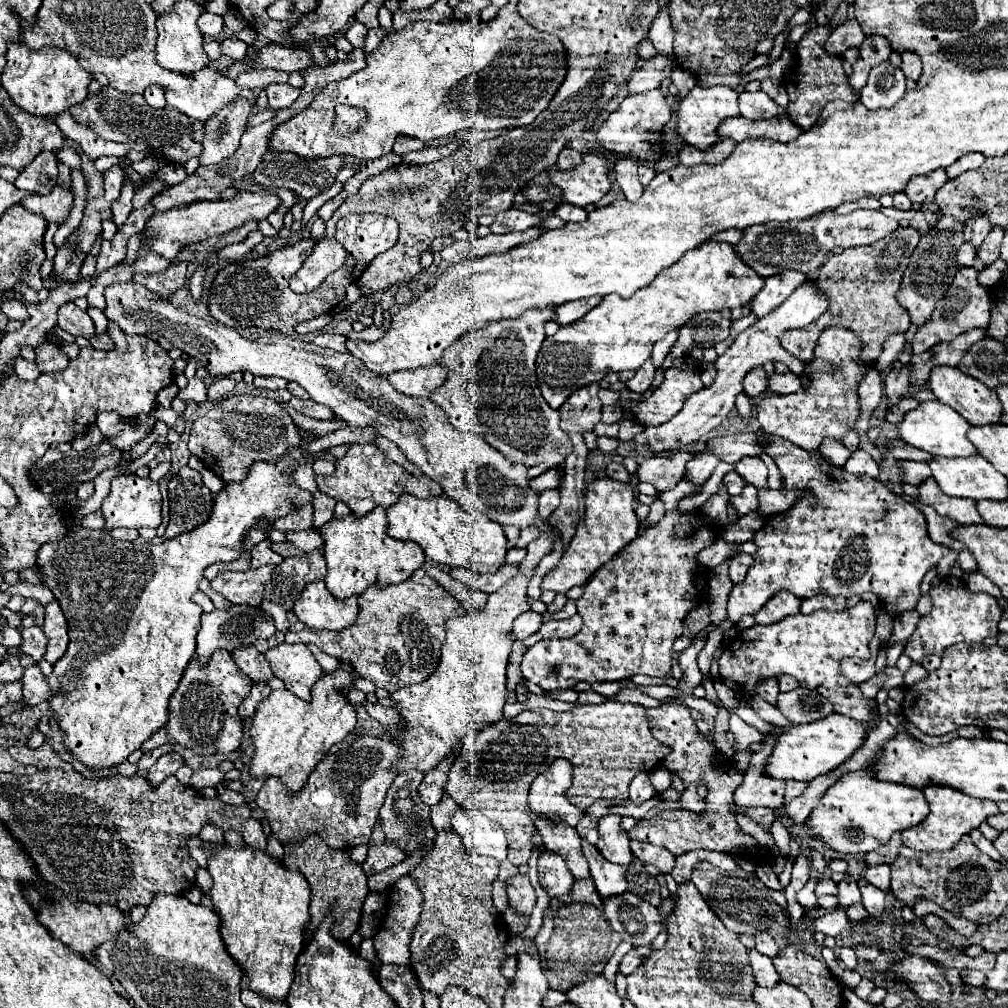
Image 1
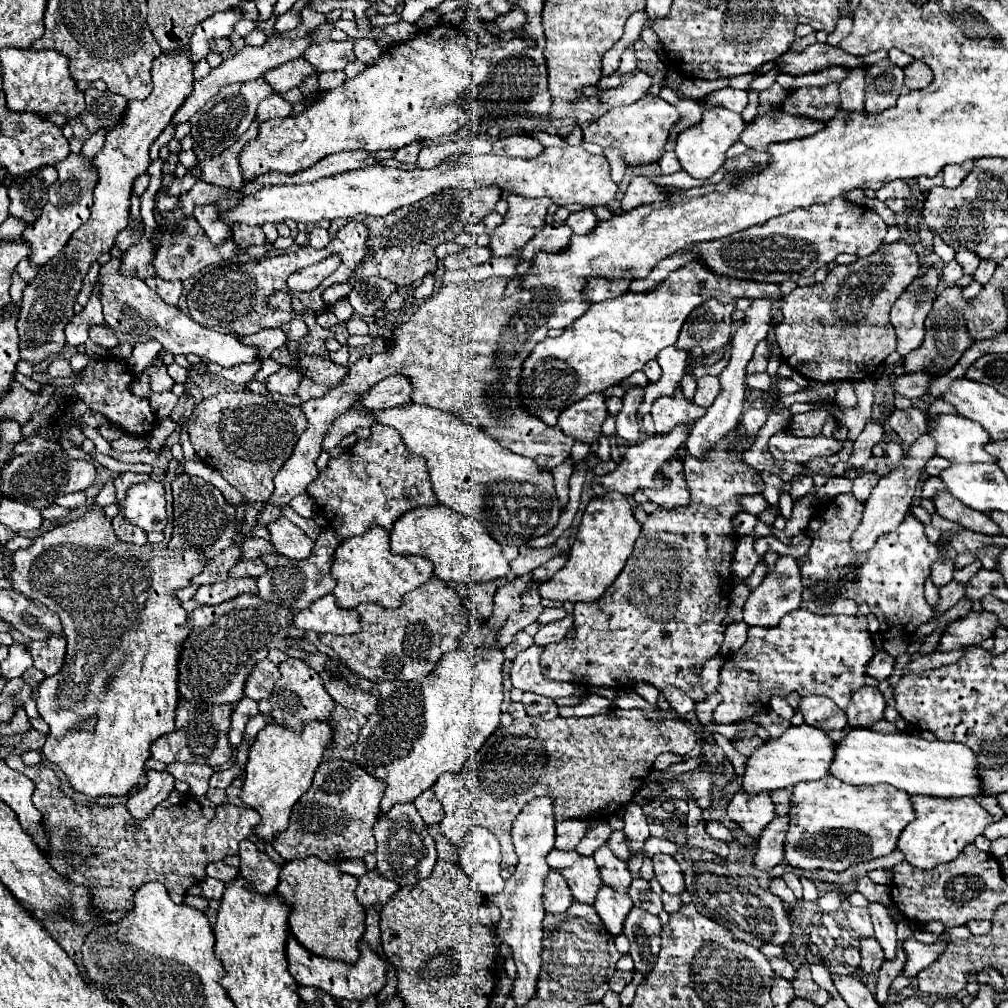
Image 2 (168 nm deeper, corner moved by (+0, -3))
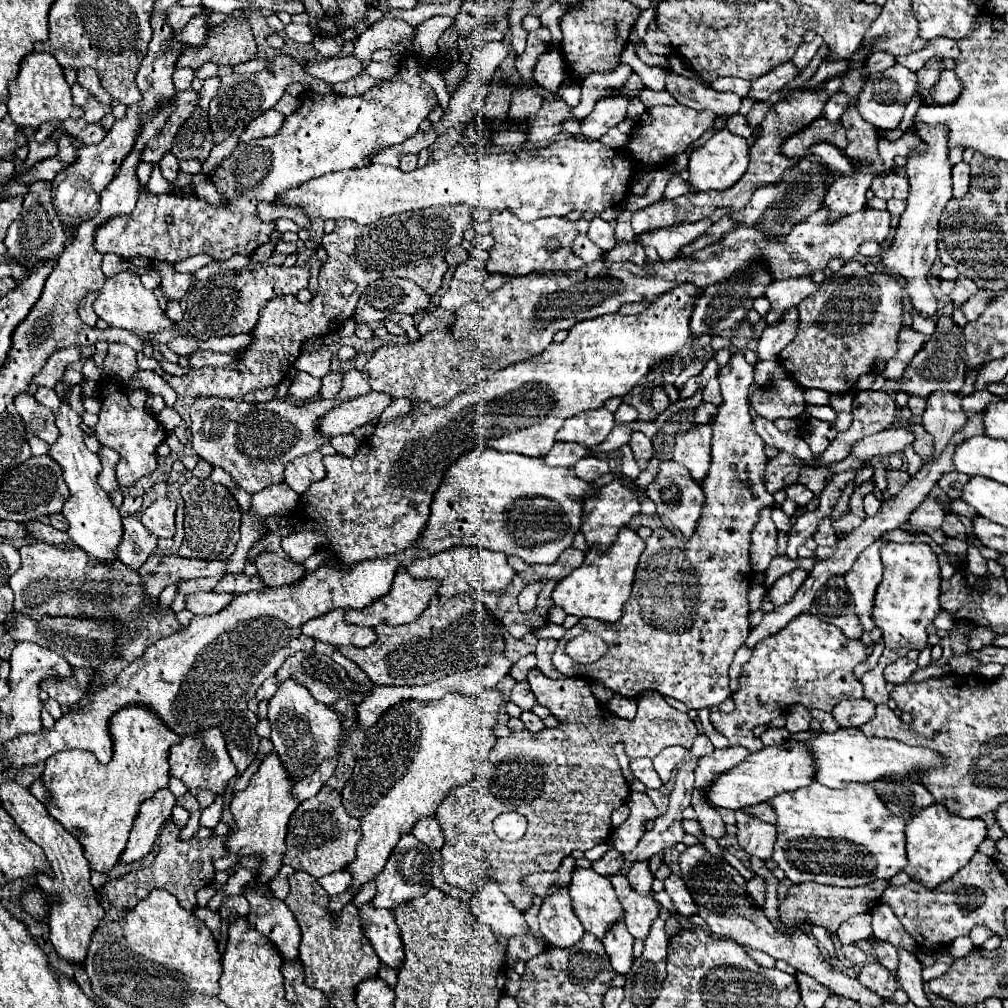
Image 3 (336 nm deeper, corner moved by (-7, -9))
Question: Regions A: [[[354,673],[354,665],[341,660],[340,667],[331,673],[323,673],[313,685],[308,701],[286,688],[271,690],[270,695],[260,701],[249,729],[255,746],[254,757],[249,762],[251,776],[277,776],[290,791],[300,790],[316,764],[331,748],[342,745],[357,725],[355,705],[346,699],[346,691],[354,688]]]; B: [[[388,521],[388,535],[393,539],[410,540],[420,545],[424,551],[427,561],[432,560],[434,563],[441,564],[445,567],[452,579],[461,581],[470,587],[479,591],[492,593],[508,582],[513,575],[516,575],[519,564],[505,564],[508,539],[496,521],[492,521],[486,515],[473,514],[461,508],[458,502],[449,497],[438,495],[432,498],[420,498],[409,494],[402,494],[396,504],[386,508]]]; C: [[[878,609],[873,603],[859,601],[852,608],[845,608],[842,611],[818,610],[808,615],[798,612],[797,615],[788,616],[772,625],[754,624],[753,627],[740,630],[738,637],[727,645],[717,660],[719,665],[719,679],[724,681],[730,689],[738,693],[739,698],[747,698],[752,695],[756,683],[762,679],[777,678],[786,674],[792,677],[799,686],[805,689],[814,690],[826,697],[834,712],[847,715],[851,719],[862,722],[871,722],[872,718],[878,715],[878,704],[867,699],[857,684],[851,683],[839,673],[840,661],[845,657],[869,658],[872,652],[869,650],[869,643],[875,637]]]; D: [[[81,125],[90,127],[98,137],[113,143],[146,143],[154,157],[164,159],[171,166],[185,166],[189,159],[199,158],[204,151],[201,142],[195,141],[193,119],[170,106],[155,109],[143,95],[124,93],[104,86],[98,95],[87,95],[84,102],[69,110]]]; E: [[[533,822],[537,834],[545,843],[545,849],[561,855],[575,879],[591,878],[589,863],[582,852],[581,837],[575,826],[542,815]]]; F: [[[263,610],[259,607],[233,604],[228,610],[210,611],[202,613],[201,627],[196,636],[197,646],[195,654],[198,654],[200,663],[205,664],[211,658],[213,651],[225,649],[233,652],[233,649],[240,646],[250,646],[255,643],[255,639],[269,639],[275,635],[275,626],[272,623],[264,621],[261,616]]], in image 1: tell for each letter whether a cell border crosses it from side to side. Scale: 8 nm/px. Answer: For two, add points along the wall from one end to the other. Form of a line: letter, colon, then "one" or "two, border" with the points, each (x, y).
A: one
B: two, border (505, 565), (497, 572), (487, 573), (476, 573), (463, 567), (446, 569)
C: one
D: one
E: one
F: one

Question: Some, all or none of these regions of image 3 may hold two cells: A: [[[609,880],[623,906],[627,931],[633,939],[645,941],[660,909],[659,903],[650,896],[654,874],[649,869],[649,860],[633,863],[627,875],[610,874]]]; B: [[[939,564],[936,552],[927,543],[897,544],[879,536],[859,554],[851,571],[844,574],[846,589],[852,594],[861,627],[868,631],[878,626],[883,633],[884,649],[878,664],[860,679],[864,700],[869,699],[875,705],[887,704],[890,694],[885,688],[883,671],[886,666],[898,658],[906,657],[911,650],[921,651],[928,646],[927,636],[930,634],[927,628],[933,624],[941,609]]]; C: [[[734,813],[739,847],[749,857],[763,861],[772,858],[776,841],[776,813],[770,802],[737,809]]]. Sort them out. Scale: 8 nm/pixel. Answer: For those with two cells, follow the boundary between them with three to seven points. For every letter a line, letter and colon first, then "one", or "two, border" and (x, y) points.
A: two, border (626, 875), (626, 880), (637, 891), (649, 894)
B: two, border (889, 542), (878, 552), (882, 572), (871, 608), (871, 619), (876, 625)
C: two, border (741, 809), (757, 817), (773, 825)

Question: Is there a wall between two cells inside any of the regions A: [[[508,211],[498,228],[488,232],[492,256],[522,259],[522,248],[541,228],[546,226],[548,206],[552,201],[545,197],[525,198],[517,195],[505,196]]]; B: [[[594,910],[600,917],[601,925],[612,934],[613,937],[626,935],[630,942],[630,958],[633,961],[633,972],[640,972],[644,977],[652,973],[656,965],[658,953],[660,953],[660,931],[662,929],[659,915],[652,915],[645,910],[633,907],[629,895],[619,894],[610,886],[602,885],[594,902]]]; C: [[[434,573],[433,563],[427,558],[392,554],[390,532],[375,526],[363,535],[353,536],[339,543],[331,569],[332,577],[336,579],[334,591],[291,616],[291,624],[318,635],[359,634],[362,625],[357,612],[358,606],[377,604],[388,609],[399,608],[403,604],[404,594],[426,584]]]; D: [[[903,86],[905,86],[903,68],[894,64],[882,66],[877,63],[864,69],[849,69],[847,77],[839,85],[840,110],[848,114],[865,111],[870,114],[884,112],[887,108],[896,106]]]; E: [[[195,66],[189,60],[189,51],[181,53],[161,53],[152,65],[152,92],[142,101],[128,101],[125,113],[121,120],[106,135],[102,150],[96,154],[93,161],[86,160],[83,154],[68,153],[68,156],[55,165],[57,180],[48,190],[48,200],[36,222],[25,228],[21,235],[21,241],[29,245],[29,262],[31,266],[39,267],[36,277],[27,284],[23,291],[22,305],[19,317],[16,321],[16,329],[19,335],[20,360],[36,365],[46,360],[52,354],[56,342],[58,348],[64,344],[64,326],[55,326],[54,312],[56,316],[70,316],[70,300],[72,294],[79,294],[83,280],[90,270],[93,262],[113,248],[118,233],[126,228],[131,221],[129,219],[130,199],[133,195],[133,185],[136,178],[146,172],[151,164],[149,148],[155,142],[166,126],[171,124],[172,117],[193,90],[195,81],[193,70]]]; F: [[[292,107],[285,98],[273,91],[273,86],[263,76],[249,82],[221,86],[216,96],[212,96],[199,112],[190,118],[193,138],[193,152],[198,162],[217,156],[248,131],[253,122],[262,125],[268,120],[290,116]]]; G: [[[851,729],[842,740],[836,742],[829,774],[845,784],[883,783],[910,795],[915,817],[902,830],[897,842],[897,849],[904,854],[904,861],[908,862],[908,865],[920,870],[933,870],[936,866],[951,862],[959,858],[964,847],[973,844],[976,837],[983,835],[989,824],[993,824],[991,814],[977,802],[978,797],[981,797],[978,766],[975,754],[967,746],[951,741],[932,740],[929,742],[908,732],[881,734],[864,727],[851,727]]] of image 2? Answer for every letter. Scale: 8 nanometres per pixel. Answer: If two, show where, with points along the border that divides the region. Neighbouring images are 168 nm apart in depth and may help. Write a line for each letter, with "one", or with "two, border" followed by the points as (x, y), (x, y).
A: one
B: two, border (632, 906), (623, 921), (623, 934)
C: two, border (330, 593), (334, 596), (335, 603), (340, 608), (356, 609)
D: two, border (867, 67), (864, 70), (863, 105), (865, 110)
E: two, border (94, 161), (98, 176), (92, 191), (89, 218), (69, 237), (57, 254), (39, 267)
F: two, border (274, 92), (270, 93), (256, 107), (254, 121)
G: two, border (910, 797), (913, 794), (927, 794), (941, 797), (970, 796), (976, 799)

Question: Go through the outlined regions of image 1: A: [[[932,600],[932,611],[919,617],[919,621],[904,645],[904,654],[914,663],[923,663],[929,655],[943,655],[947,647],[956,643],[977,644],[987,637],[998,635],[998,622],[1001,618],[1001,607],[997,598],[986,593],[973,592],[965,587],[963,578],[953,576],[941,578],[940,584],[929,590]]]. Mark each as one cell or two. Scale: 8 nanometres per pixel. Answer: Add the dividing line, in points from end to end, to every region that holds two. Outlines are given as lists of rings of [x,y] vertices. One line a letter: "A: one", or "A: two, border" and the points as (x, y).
A: one

